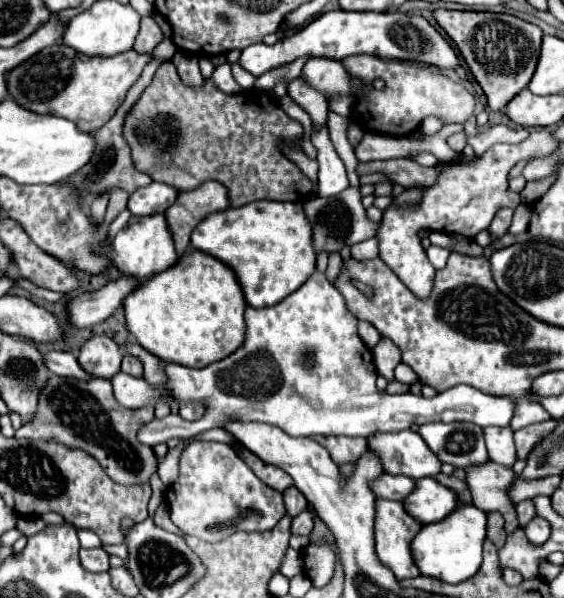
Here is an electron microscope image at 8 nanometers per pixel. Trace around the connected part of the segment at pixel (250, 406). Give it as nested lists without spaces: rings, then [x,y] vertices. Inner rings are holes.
[[[315,272],[297,292],[287,296],[283,302],[271,308],[247,308],[245,312],[247,336],[241,348],[237,348],[231,356],[213,362],[205,368],[187,368],[181,364],[167,364],[165,372],[169,382],[163,388],[151,388],[145,378],[131,378],[123,372],[111,378],[113,390],[119,390],[119,402],[129,408],[141,408],[147,404],[161,402],[161,392],[171,390],[171,394],[183,400],[195,400],[207,404],[207,414],[197,422],[185,420],[169,420],[155,418],[153,422],[139,428],[137,438],[145,446],[155,446],[159,442],[167,442],[169,438],[191,438],[199,432],[219,428],[229,418],[239,418],[245,422],[267,422],[279,426],[291,436],[371,436],[373,432],[399,432],[407,430],[411,424],[427,424],[427,422],[475,422],[477,426],[507,426],[513,416],[513,402],[509,398],[495,398],[475,390],[471,386],[455,386],[449,388],[435,398],[415,396],[415,394],[385,394],[375,386],[377,370],[373,364],[371,350],[363,344],[357,334],[357,318],[347,314],[347,306],[343,296],[335,286],[327,280],[325,272]],[[305,354],[311,354],[315,360],[315,368],[307,370],[303,366]]]

